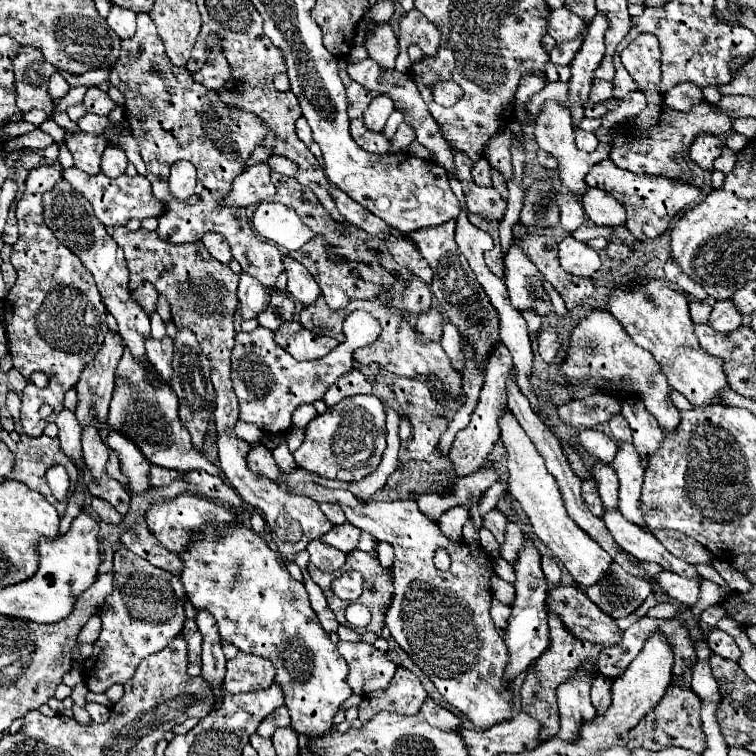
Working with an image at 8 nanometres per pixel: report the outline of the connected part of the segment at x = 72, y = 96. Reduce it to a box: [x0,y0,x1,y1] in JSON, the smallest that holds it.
[54,86,88,112]

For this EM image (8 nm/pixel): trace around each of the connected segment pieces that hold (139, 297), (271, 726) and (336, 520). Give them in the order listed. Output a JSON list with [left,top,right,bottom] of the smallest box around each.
[[132,282,158,314],[258,706,290,738],[320,504,346,526]]

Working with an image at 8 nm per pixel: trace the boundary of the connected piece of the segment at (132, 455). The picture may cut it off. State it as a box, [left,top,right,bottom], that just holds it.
[104,430,150,494]

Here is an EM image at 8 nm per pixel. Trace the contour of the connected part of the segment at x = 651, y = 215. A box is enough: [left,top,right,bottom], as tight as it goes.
[586,158,706,242]

